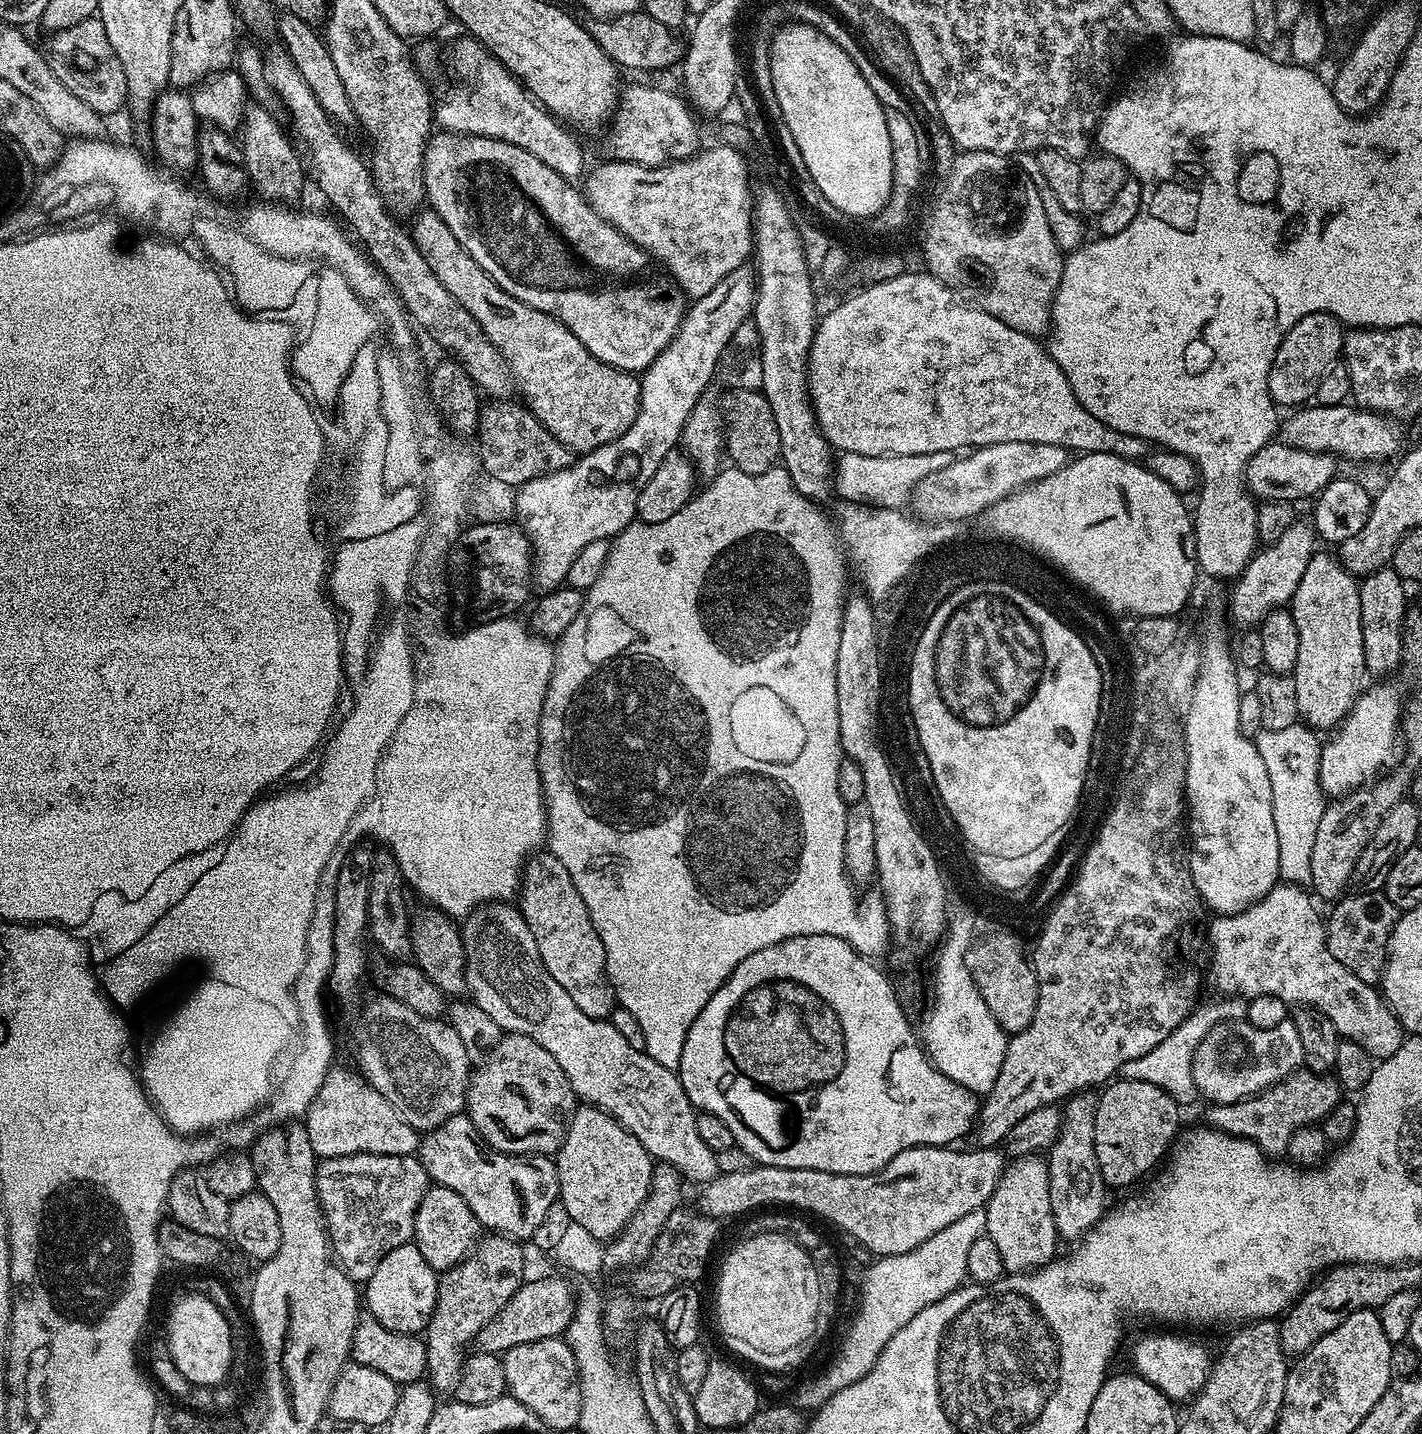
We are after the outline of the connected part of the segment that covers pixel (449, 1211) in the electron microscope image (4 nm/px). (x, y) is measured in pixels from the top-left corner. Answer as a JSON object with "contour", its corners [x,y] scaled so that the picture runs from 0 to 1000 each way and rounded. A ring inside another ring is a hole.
{"contour":[[[302,827],[294,844],[291,847],[291,858],[290,858],[293,871],[302,880],[302,883],[308,888],[312,888],[321,881],[324,881],[329,877],[330,873],[334,871],[339,862],[339,857],[336,849],[319,833],[319,830],[314,830],[309,827]]]}

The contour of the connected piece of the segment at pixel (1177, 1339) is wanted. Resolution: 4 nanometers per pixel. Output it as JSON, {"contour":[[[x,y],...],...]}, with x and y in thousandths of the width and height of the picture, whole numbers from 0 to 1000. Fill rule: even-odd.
{"contour":[[[819,927],[815,932],[810,929],[808,932],[805,932],[796,940],[796,951],[799,959],[802,960],[817,969],[822,976],[825,978],[838,977],[844,967],[848,964],[850,957],[854,950],[853,946],[850,946],[850,940],[847,937],[843,937],[841,934],[838,934],[835,932],[826,932],[826,928]]]}

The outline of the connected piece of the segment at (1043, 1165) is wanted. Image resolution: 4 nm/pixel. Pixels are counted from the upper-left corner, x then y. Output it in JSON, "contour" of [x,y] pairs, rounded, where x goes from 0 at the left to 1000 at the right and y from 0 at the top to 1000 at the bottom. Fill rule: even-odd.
{"contour":[[[733,805],[715,806],[707,814],[699,833],[692,842],[693,861],[705,874],[707,888],[727,887],[743,875],[741,844],[738,842],[737,810]]]}

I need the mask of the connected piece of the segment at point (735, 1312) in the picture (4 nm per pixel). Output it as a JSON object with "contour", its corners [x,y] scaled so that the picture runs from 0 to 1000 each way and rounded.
{"contour":[[[548,858],[534,859],[518,868],[509,876],[504,890],[504,923],[509,931],[509,937],[523,948],[532,951],[537,957],[553,957],[568,946],[568,939],[574,932],[576,915],[575,889],[567,872],[558,863]]]}

